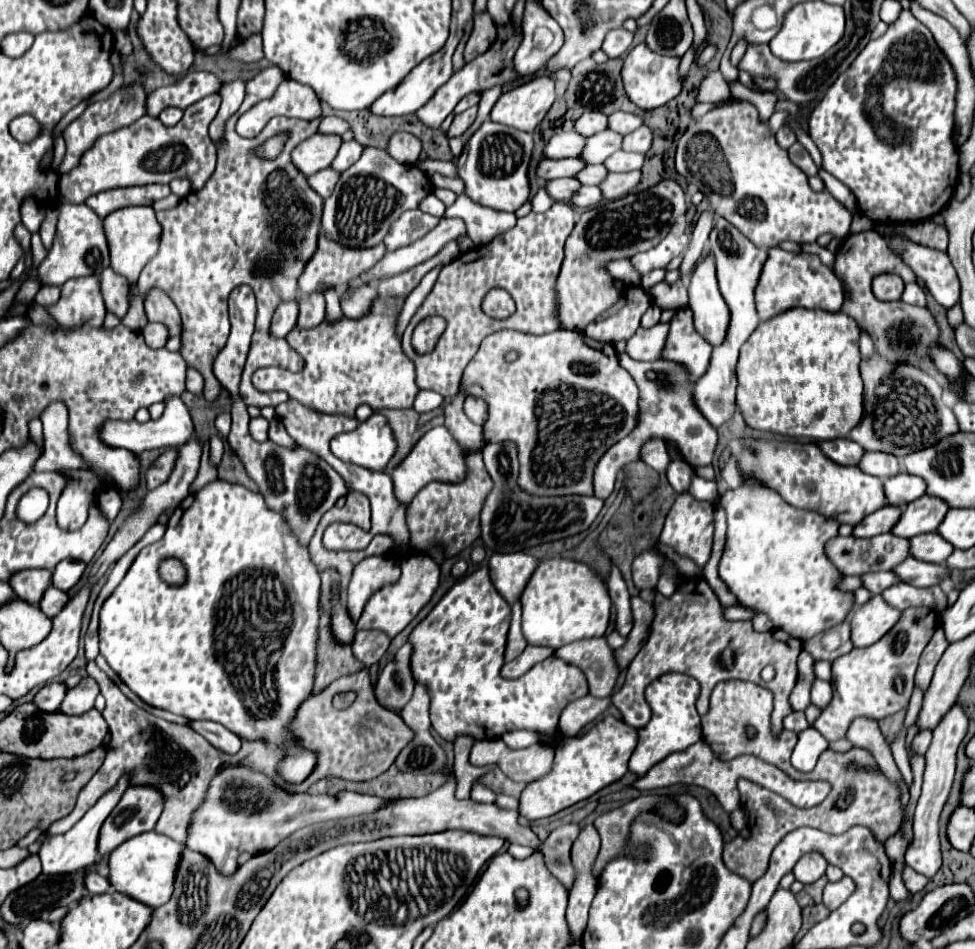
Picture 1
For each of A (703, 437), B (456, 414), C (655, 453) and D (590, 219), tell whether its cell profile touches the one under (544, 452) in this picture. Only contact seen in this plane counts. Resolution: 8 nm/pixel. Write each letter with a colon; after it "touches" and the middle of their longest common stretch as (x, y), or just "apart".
A: touches (634, 426)
B: touches (482, 434)
C: apart
D: touches (571, 329)

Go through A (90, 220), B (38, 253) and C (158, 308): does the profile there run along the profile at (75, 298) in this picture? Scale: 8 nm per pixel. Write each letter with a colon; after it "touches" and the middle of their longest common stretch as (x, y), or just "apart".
A: touches (80, 277)
B: apart
C: apart

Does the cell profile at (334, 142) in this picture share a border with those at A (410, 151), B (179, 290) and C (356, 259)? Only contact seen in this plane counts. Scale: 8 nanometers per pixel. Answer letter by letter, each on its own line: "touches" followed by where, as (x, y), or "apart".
A: apart
B: touches (291, 157)
C: apart

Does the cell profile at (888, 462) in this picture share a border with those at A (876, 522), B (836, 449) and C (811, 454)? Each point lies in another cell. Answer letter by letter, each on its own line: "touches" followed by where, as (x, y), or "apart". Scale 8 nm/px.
A: apart
B: touches (861, 457)
C: touches (870, 473)

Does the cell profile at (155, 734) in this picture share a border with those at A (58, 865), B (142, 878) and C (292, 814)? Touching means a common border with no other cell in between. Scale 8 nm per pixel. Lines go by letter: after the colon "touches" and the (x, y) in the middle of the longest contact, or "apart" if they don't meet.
A: touches (96, 802)
B: touches (169, 837)
C: touches (210, 786)

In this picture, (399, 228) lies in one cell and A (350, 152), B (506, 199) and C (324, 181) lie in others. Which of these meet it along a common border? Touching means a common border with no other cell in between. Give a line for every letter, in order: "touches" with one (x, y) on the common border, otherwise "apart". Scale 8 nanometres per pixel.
A: apart
B: apart
C: apart

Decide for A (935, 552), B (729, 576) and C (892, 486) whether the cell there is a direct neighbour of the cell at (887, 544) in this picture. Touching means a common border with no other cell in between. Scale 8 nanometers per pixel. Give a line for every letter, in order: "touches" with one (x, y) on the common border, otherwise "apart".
A: touches (909, 547)
B: touches (830, 559)
C: apart

